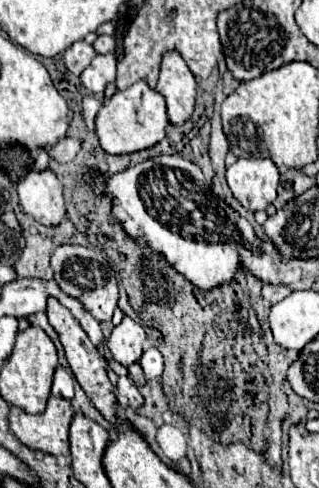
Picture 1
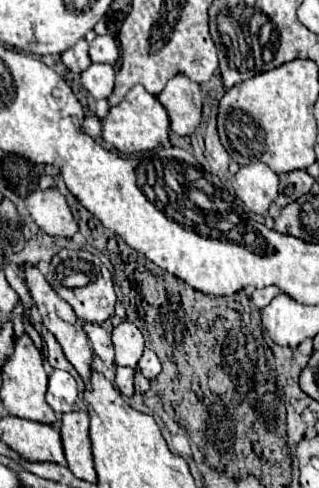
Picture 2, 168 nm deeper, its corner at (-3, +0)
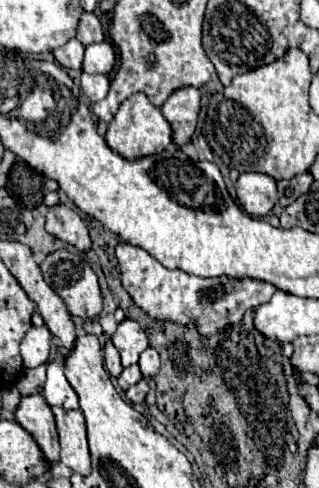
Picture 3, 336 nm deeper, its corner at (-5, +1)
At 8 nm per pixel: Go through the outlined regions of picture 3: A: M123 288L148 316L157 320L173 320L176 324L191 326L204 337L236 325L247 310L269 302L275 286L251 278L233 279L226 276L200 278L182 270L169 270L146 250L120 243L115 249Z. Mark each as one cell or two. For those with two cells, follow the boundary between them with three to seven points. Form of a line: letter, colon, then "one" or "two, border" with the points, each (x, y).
A: one

